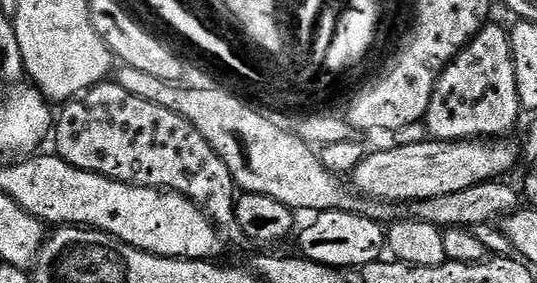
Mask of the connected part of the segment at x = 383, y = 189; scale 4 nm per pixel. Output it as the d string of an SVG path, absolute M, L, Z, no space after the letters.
M496 136L491 140L469 140L467 142L427 142L406 144L405 146L389 145L389 150L376 150L365 153L362 164L354 171L355 189L363 197L374 198L378 202L413 202L414 200L430 200L434 196L442 196L450 192L462 192L466 188L474 188L479 182L491 182L503 179L518 162L518 146L504 136Z

